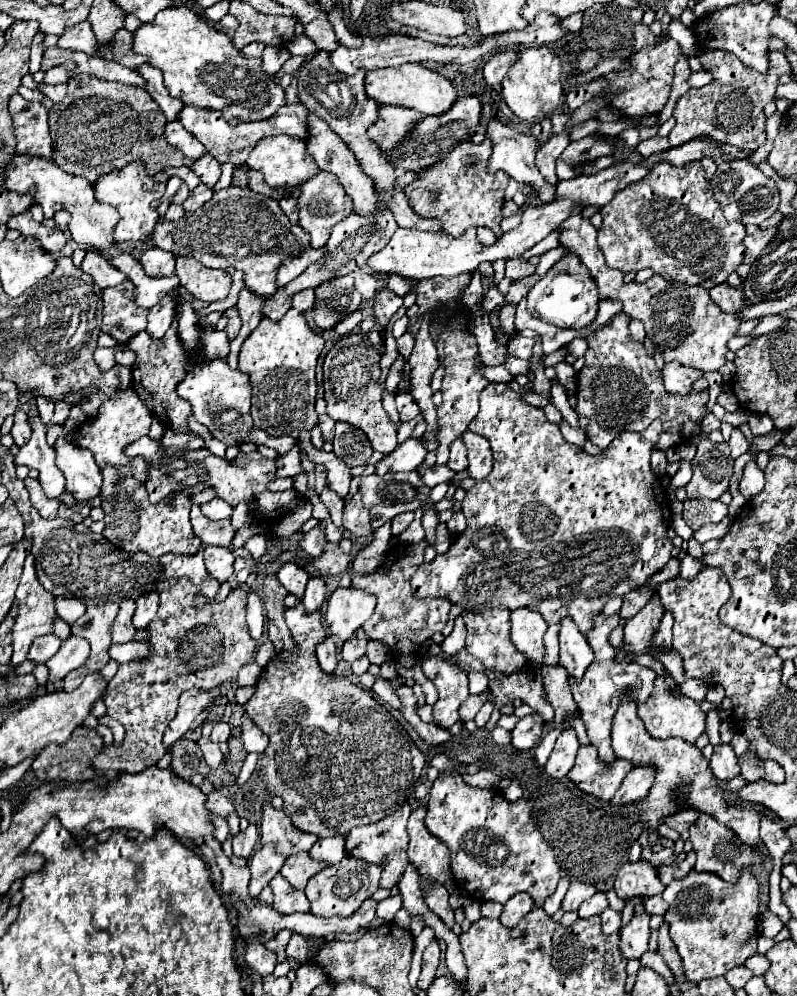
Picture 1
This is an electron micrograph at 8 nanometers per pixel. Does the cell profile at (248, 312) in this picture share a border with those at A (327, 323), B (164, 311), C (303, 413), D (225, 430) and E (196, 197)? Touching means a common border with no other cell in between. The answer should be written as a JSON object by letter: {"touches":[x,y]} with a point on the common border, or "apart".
{"A":"apart","B":"apart","C":{"touches":[245,340]},"D":{"touches":[229,365]},"E":"apart"}

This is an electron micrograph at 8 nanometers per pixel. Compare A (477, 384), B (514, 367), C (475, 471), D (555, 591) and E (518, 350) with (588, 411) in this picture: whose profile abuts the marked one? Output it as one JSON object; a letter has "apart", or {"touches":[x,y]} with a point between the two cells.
{"A":"apart","B":"apart","C":"apart","D":{"touches":[639,431]},"E":"apart"}

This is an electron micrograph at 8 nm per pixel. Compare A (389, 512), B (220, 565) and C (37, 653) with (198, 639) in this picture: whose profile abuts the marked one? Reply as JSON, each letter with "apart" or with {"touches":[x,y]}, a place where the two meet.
{"A":"apart","B":{"touches":[214,578]},"C":"apart"}

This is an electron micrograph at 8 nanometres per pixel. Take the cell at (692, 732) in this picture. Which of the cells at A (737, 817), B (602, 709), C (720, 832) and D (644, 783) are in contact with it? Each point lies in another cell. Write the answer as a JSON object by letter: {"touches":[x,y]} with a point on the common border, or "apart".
{"A":{"touches":[654,736]},"B":{"touches":[651,691]},"C":"apart","D":"apart"}

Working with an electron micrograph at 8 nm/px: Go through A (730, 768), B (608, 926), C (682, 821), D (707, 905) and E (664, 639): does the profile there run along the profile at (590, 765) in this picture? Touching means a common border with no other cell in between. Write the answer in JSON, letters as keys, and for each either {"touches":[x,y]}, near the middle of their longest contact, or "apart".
{"A":"apart","B":"apart","C":"apart","D":"apart","E":"apart"}

